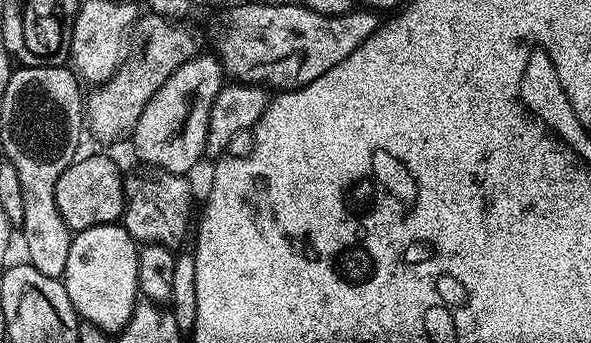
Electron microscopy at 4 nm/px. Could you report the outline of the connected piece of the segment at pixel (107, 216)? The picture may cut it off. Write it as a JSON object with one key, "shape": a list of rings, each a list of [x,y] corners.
{"shape":[[[89,154],[78,157],[59,176],[55,184],[55,204],[57,205],[59,216],[68,224],[70,231],[86,230],[92,226],[102,226],[108,222],[116,223],[124,215],[127,201],[127,182],[121,179],[121,170],[105,154]]]}

